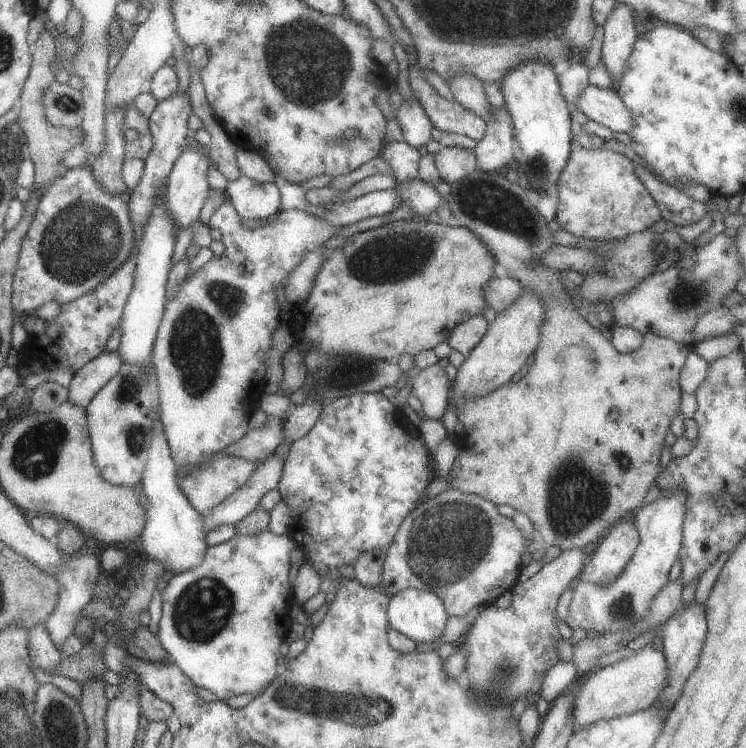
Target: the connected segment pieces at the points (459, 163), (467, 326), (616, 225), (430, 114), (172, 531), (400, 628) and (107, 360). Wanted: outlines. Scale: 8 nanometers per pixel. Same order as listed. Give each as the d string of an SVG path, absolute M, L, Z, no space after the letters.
M441 147L432 154L432 161L440 180L449 185L477 170L473 151L461 147Z
M481 315L468 318L449 331L446 342L453 350L466 355L481 340L487 327L488 323Z
M580 147L570 152L557 180L554 182L554 186L558 201L553 219L565 232L579 236L579 238L585 238L585 240L624 237L643 229L649 229L652 224L661 219L656 202L634 173L632 161L626 156L606 148L586 149Z
M406 65L408 85L433 127L441 132L457 133L474 141L484 135L485 122L457 102L445 100L425 81L417 65Z
M160 417L150 419L145 467L136 487L138 492L145 496L148 504L145 509L145 525L141 530L141 548L147 558L163 564L165 571L173 572L175 575L201 564L208 546L201 516L191 508L185 494L177 486L179 470L171 460L167 442L163 437Z
M405 588L389 596L386 606L388 628L417 642L435 644L448 616L440 598L431 592Z
M115 351L99 354L71 375L67 386L67 400L85 409L91 398L97 394L97 390L113 378L120 367L121 358Z

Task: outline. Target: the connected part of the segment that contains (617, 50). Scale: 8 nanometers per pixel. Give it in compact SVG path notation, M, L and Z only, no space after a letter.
M616 3L601 25L603 37L599 64L612 78L611 89L614 91L619 86L625 61L629 58L633 43L638 37L631 20L631 11L626 4Z

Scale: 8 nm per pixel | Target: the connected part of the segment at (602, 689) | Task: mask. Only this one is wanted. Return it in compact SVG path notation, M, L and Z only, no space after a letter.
M652 643L645 644L638 650L626 652L626 656L615 663L599 666L588 675L573 698L573 712L571 712L573 732L601 718L605 720L647 708L659 696L659 692L665 690L663 688L665 680L667 680L667 662L663 650L656 650Z

